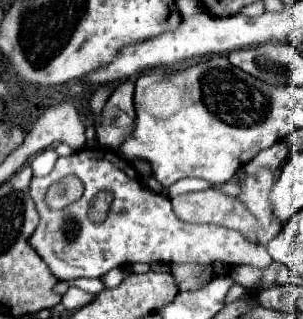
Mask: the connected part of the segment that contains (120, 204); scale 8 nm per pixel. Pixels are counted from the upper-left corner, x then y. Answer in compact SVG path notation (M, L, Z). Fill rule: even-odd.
M101 147L81 149L81 151L75 151L69 157L59 157L57 163L55 163L55 169L49 175L31 179L29 195L35 201L35 209L39 213L39 225L37 225L35 233L29 237L29 243L39 253L39 257L47 263L47 267L51 269L51 273L59 281L71 281L71 279L77 279L77 277L101 277L101 275L105 275L107 271L111 271L113 267L119 267L119 265L151 263L151 261L161 261L161 263L213 263L213 261L225 261L225 263L231 263L231 265L247 263L247 265L253 265L253 267L259 267L259 269L269 267L271 261L273 261L263 245L253 245L253 243L245 241L233 229L201 227L201 225L191 225L191 223L185 223L185 221L177 219L173 209L171 209L171 201L165 195L143 191L141 177L137 179L135 167L127 159L121 159L121 155L117 151L113 151L113 149L101 149ZM65 175L77 175L85 185L85 193L83 193L83 197L79 201L71 203L69 207L65 207L61 211L53 211L53 209L49 209L45 205L45 193L47 193L51 183L63 179ZM101 189L111 189L115 199L113 199L109 217L103 223L93 223L93 221L87 219L87 207Z

